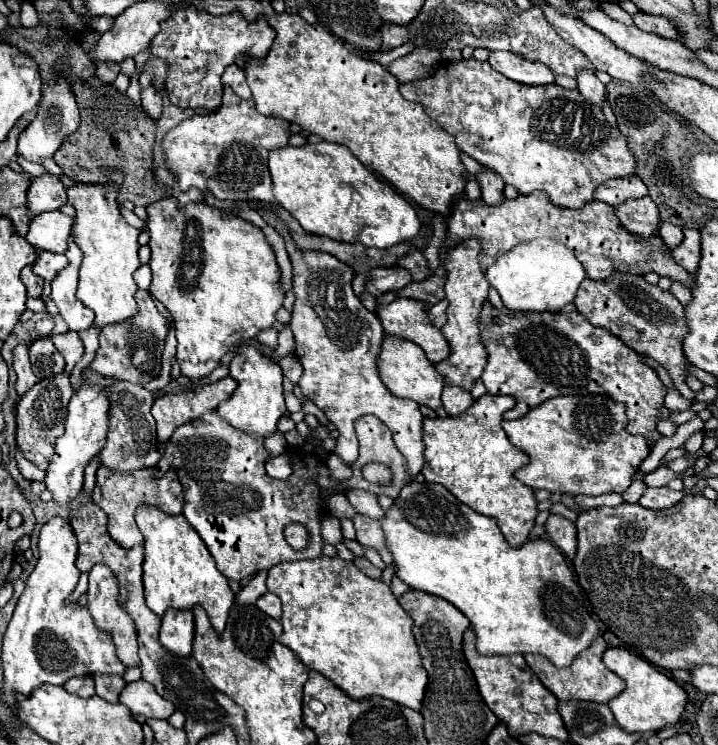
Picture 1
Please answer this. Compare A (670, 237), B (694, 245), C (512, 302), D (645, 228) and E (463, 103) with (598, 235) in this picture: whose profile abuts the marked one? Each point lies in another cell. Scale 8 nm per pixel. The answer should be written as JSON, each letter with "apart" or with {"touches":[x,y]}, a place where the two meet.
{"A":{"touches":[664,243]},"B":{"touches":[679,264]},"C":{"touches":[537,238]},"D":{"touches":[629,230]},"E":{"touches":[553,202]}}

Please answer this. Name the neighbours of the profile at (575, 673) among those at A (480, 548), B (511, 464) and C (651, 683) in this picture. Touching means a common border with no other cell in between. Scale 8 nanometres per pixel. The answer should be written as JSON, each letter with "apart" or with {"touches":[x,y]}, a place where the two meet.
{"A":{"touches":[554,664]},"B":"apart","C":{"touches":[614,674]}}

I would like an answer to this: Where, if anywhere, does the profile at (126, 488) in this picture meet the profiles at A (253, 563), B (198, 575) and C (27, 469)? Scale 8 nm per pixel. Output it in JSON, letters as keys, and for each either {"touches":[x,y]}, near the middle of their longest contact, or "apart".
{"A":{"touches":[181,487]},"B":{"touches":[154,506]},"C":"apart"}

